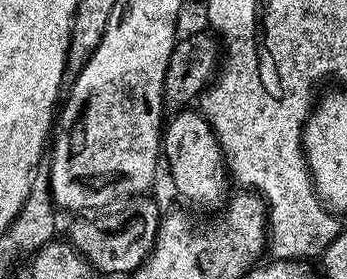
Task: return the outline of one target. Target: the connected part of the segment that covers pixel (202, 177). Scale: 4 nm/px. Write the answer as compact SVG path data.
M181 109L174 115L177 116L170 123L168 120L163 127L163 155L166 160L169 158L173 187L185 203L202 203L205 207L220 208L227 199L227 168L225 156L221 154L221 147L217 144L217 134L200 110Z

